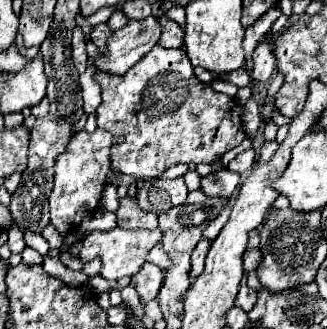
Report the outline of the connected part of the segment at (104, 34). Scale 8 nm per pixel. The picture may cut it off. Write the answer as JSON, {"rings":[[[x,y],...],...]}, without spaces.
{"rings":[[[101,23],[101,25],[97,25],[93,31],[91,31],[91,39],[93,39],[93,43],[99,47],[99,51],[105,55],[107,53],[107,41],[111,39],[111,29],[107,27],[107,23]]]}

